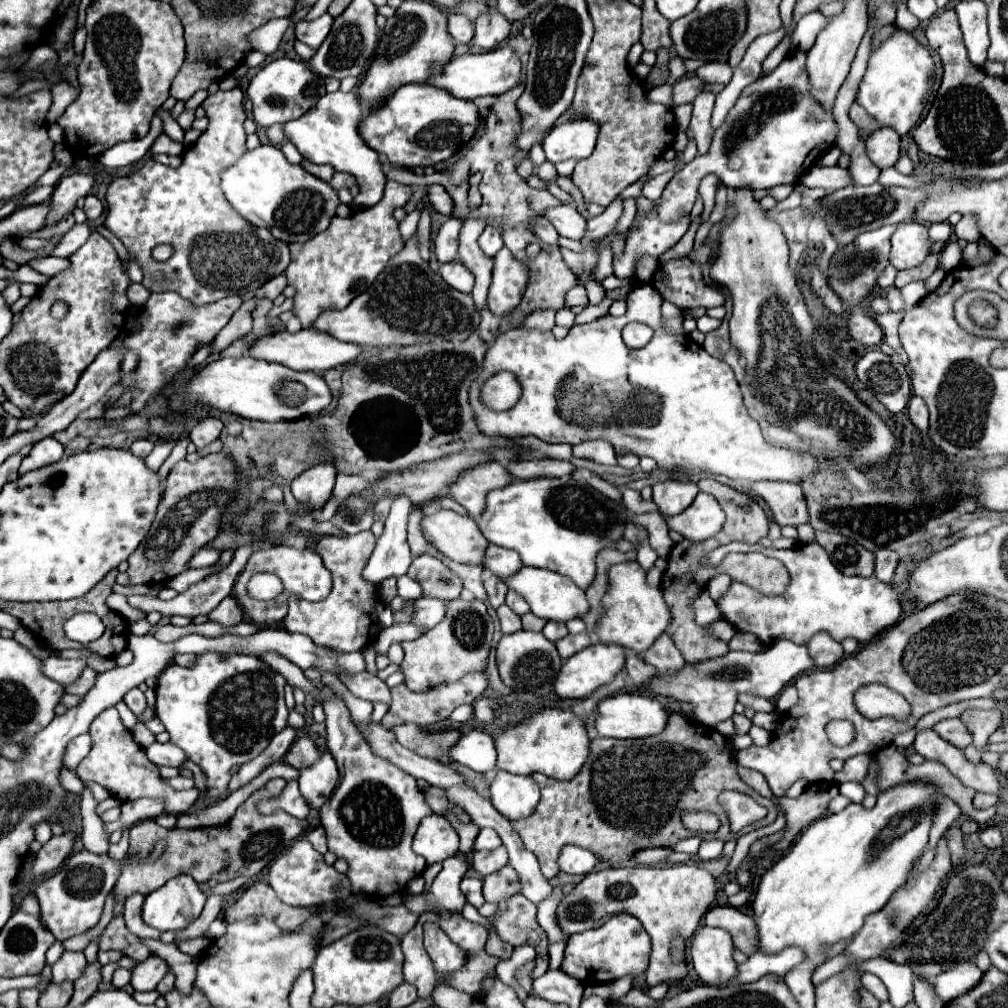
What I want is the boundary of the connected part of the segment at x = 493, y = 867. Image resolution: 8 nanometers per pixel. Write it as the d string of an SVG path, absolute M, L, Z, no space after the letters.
M498 847L498 849L492 849L492 851L476 851L474 857L472 857L472 867L480 875L496 873L506 865L508 865L508 855L506 855L504 847Z

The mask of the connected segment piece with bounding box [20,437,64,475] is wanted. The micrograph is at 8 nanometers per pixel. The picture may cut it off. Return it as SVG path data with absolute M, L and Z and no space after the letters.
M54 437L42 439L42 441L34 443L30 455L22 459L20 475L28 473L28 471L34 471L34 469L40 469L40 467L50 465L50 463L56 463L56 461L60 461L62 457L64 457L64 447L62 447Z

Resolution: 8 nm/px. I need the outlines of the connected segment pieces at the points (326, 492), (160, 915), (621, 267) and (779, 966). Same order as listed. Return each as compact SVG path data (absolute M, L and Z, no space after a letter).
M330 463L316 465L292 481L292 495L298 503L308 505L312 511L320 511L332 495L336 471Z
M178 875L146 895L142 917L158 931L180 931L200 917L204 901L206 895L198 883L188 875Z
M654 209L644 217L640 227L626 239L626 249L620 259L616 259L614 275L618 279L632 279L636 275L636 263L640 257L660 257L664 251L674 247L682 235L688 231L690 219L684 217L676 223L662 223L656 219Z
M786 947L778 953L754 953L748 957L744 965L738 967L738 983L750 983L764 975L780 975L784 977L794 965L804 961L804 951L798 947Z

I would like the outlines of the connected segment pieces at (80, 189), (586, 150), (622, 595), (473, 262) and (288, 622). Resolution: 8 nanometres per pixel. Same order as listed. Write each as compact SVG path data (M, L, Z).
M68 173L64 175L58 183L56 189L52 193L52 201L50 201L50 217L48 223L58 223L64 215L68 215L70 211L74 211L76 201L86 197L88 191L94 185L94 173Z
M568 121L556 125L542 147L550 163L560 163L566 159L586 159L590 157L596 143L598 125L594 121Z
M638 561L616 563L608 569L608 591L602 597L602 609L592 639L598 643L616 643L638 653L648 649L670 623L670 611L662 599L662 589L646 583L646 571Z
M466 219L462 233L460 233L460 251L458 251L458 259L476 277L472 299L478 311L486 307L486 297L488 297L488 289L492 281L492 267L494 267L494 257L486 257L484 251L478 247L478 237L484 231L484 227L486 225L480 219Z
M362 531L358 535L350 537L332 537L324 535L318 541L318 555L324 561L324 567L332 573L332 591L322 601L304 601L300 597L288 599L288 615L284 617L284 629L292 633L304 633L308 635L318 647L326 647L338 653L346 651L360 651L368 643L372 643L382 625L378 621L376 605L380 603L378 587L374 583L368 583L362 577L362 569L368 563L368 557L372 555L372 549L376 545L376 537L372 531Z

